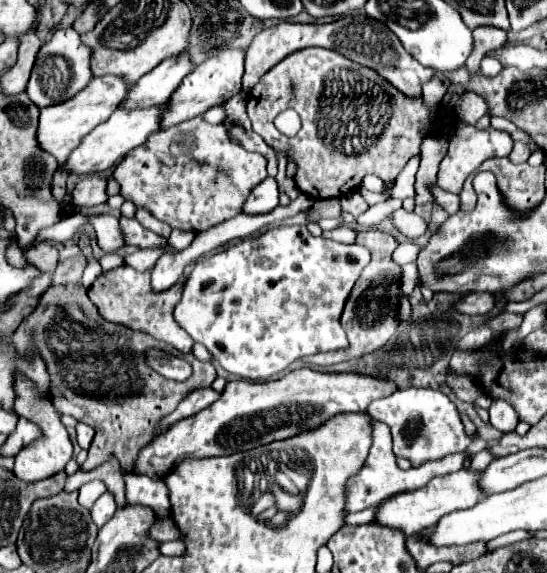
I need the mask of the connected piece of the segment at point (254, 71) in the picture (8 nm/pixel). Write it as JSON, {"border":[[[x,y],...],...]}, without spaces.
{"border":[[[346,16],[330,24],[280,22],[258,32],[246,50],[246,72],[242,80],[242,90],[248,94],[272,66],[276,66],[288,54],[298,52],[302,48],[310,48],[310,46],[328,48],[362,66],[370,66],[382,78],[394,84],[394,88],[400,88],[400,92],[404,92],[406,96],[420,96],[422,84],[428,82],[436,74],[436,70],[424,68],[422,64],[412,60],[412,56],[408,56],[408,52],[402,48],[400,40],[396,40],[396,36],[392,36],[392,32],[388,32],[388,28],[384,28],[382,22],[366,18],[366,16]]]}

